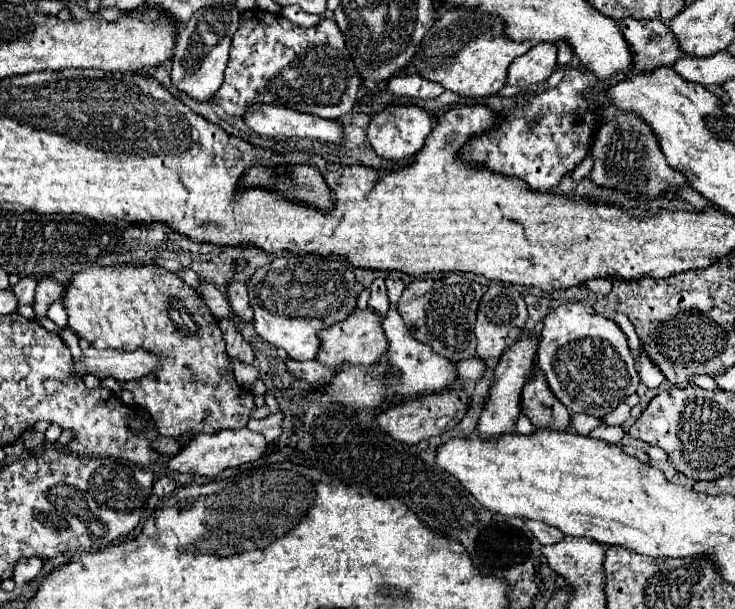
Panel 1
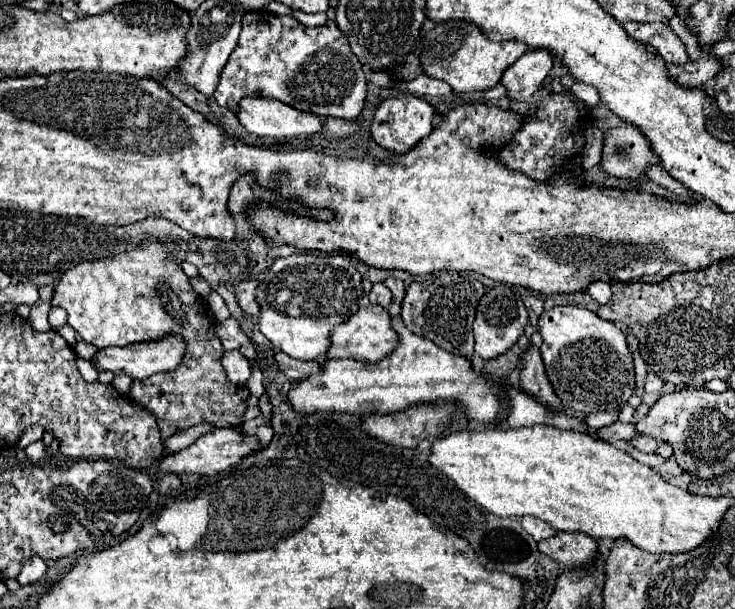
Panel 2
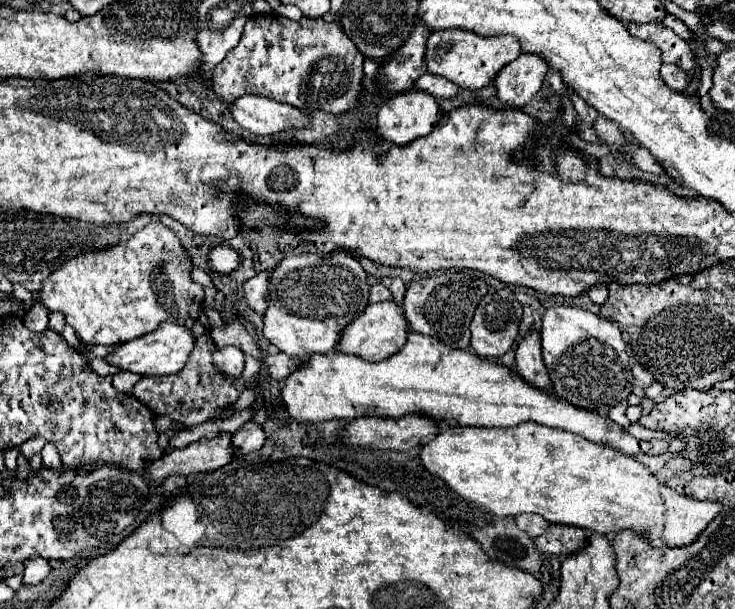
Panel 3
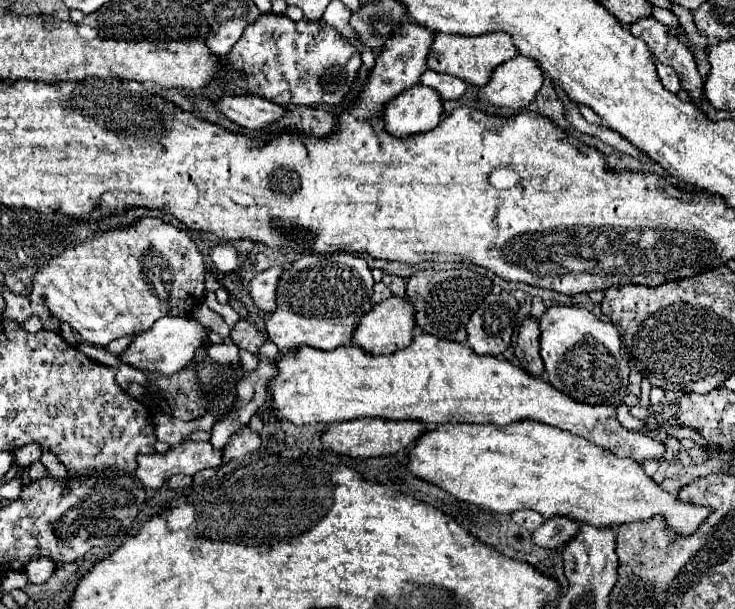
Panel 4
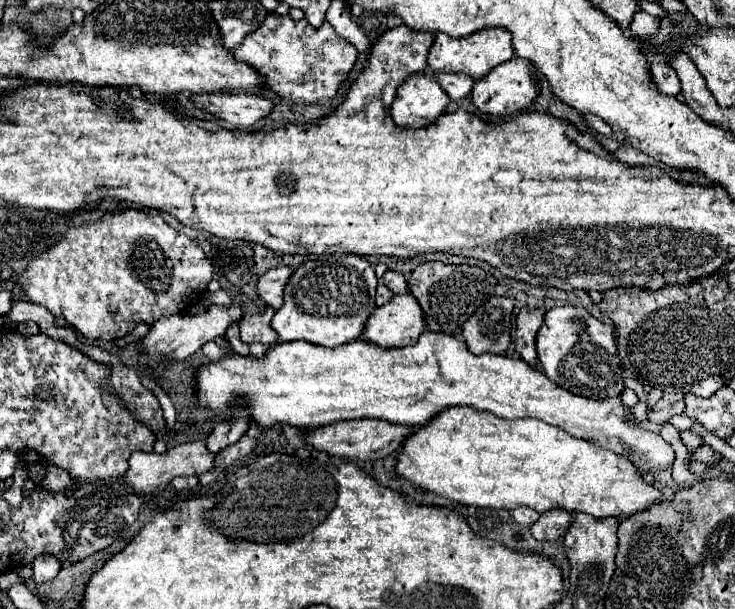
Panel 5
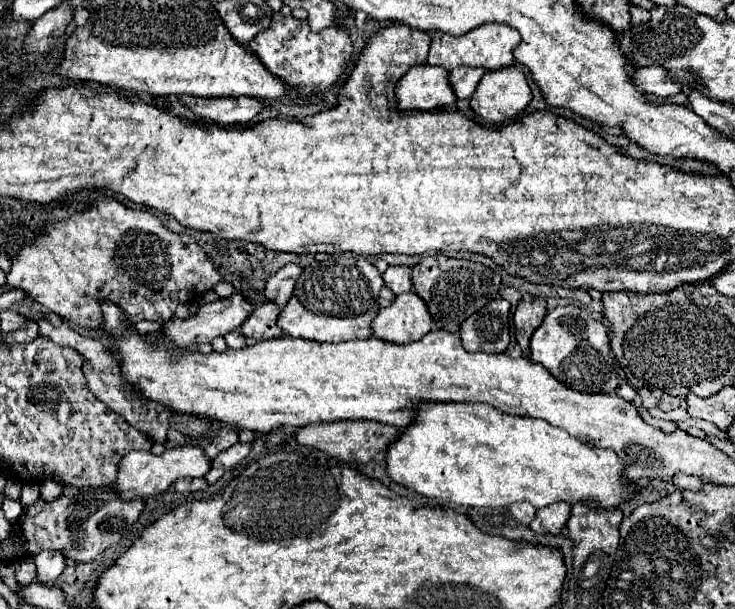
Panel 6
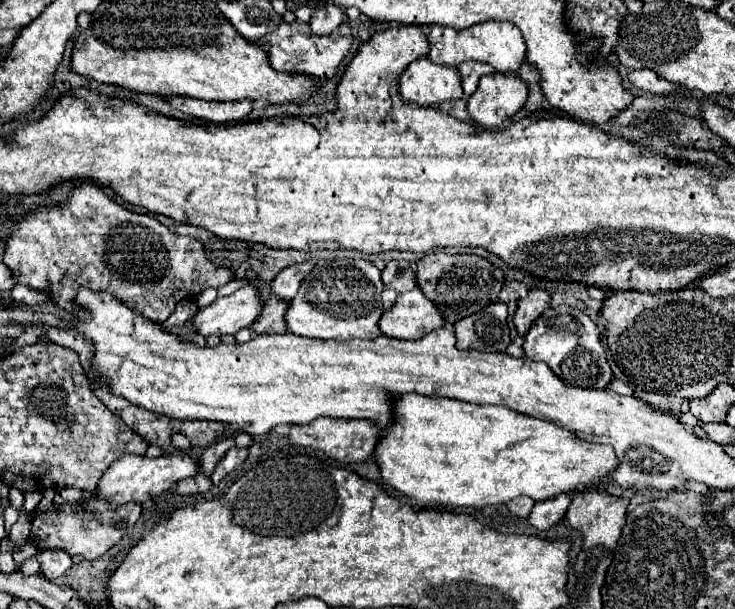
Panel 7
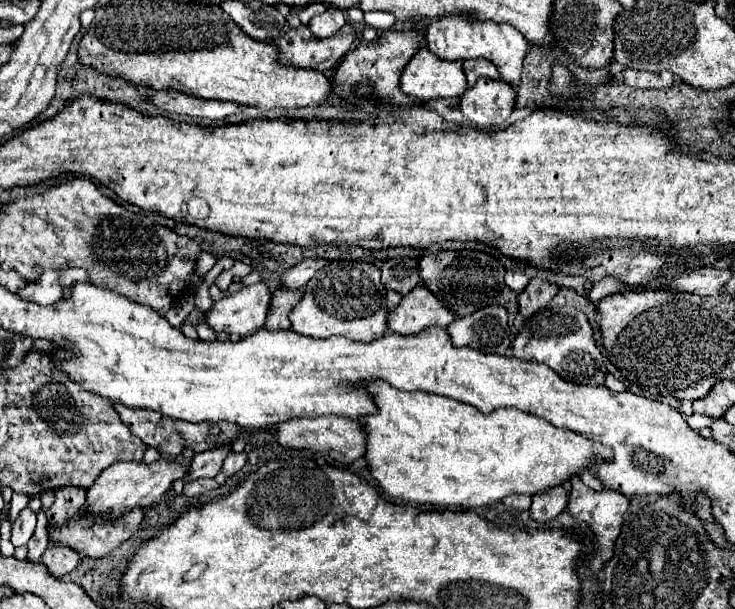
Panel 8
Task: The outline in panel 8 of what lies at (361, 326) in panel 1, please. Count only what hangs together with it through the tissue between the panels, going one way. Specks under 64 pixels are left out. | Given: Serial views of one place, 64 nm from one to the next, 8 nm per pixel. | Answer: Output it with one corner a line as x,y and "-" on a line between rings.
416,286
400,300
396,310
390,312
386,326
394,334
414,336
430,326
446,328
452,320
456,320
456,316
452,316
452,312
448,312
444,304
428,292
428,288

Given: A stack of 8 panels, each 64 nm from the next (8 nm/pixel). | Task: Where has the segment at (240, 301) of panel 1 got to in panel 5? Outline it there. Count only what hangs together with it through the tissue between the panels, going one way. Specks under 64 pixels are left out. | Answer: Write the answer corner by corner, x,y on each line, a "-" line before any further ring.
276,266
276,268
268,270
266,274
262,274
258,278
258,282
256,282
256,294
264,300
266,306
272,306
276,310
280,308
284,286
286,286
290,274
292,274
290,266

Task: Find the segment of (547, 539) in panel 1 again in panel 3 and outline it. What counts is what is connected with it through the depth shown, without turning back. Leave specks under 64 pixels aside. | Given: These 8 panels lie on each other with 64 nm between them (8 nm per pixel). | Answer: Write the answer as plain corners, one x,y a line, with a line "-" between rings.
520,514
520,516
516,516
516,524
518,524
520,530
528,532
528,536
532,536
532,538
542,536
548,528
548,522
542,520
542,516
536,516
536,514

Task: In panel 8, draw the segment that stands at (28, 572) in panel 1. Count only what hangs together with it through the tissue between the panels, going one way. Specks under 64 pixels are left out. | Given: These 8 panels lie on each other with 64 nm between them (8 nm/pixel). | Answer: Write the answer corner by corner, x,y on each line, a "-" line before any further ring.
54,544
54,546
48,546
46,552
42,554
40,562
48,568
48,572
54,576
54,578
62,578
66,576
68,572
72,572
80,558
78,558
78,552
72,552
60,544

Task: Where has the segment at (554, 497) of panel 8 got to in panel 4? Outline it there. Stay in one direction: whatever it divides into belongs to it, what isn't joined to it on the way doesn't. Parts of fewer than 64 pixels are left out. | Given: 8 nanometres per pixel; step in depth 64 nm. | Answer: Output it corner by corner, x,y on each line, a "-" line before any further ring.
552,518
546,520
534,534
532,534
532,542
536,542
542,548
562,548
564,544
568,544
574,536
578,534
578,524
574,520
568,518

